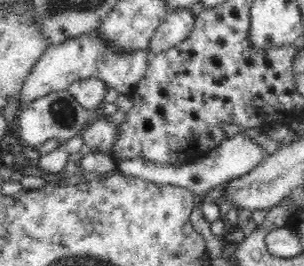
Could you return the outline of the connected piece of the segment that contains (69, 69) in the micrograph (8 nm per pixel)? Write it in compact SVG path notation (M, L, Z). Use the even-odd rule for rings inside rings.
M98 30L83 36L69 38L61 44L53 44L44 50L44 54L36 63L33 71L25 79L20 92L19 110L29 106L33 100L47 96L51 92L59 92L69 88L70 84L83 78L99 78L105 84L121 94L129 94L148 70L153 53L148 48L136 50L135 53L123 53L123 50L112 48L100 37Z

